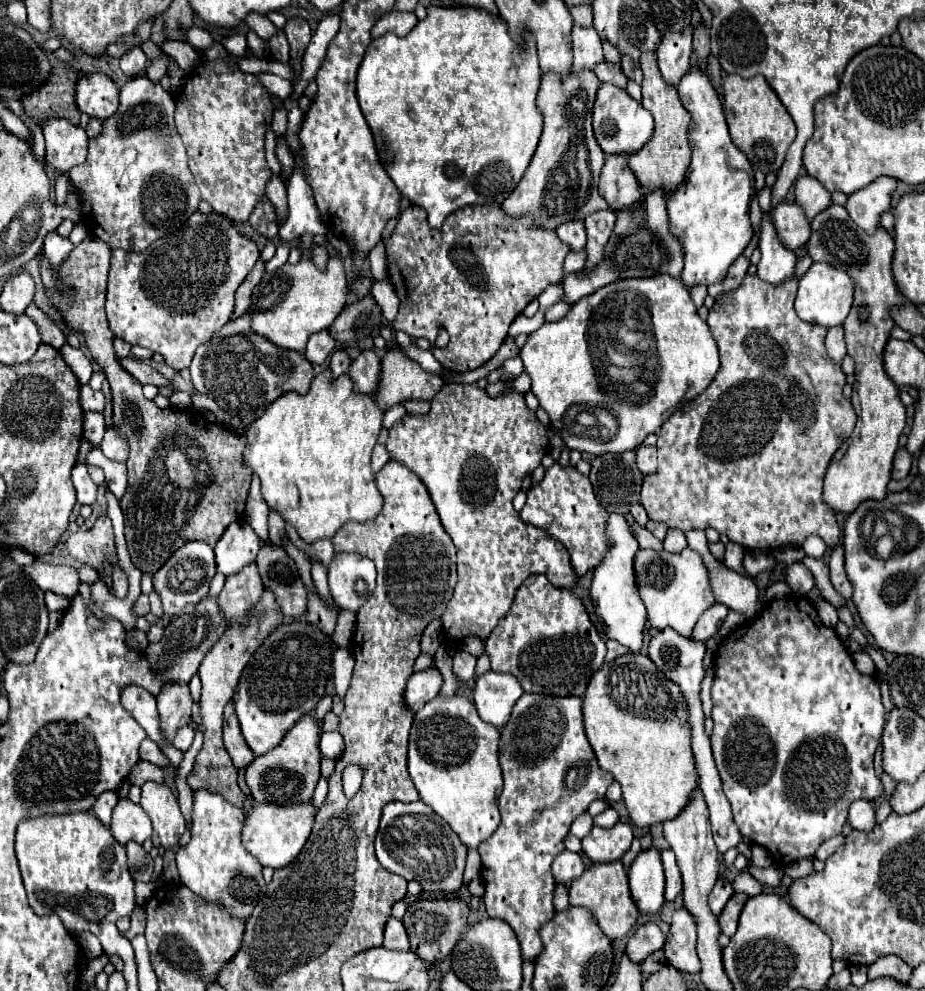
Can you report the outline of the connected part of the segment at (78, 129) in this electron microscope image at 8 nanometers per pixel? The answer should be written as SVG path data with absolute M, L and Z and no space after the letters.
M48 118L42 130L50 166L78 166L86 160L88 136L82 126L74 126L66 118Z

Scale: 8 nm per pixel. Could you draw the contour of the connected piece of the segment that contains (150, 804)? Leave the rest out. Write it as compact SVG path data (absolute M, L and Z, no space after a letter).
M162 782L142 784L140 806L148 814L153 830L159 837L161 848L165 850L174 848L182 832L186 830L186 822L180 812L178 798L170 790L170 786Z

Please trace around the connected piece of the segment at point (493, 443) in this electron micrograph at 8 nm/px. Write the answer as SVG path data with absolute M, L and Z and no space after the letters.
M444 384L432 398L432 408L426 416L406 414L390 428L386 442L390 458L406 464L420 476L434 500L444 530L458 548L458 584L442 614L444 634L456 644L470 634L486 640L498 620L510 610L516 588L530 574L544 574L558 588L572 588L576 584L568 550L562 548L560 542L554 542L544 530L524 524L520 514L512 508L512 500L520 490L524 474L540 464L546 446L548 438L546 432L542 436L542 424L536 418L536 412L528 410L524 394L514 388L506 388L500 396L490 396L486 390L472 384Z

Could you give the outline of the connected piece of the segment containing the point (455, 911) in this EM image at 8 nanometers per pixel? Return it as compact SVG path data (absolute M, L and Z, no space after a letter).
M448 898L448 900L418 900L408 906L408 912L404 916L404 928L410 936L412 950L430 966L440 960L444 960L456 942L460 940L466 922L468 922L468 904L460 898Z

